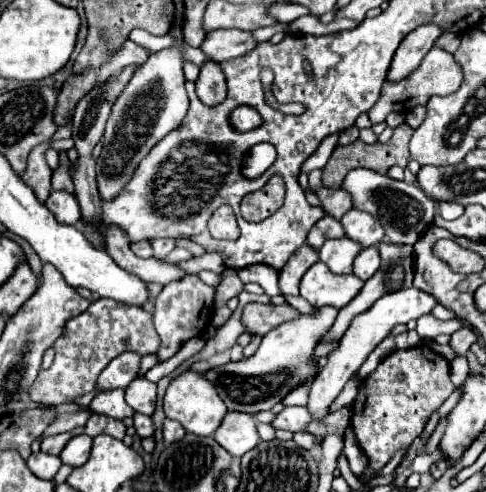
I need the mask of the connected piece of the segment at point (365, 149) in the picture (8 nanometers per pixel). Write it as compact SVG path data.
M403 122L403 124L399 124L395 128L395 132L393 132L393 136L391 136L391 140L387 144L379 144L379 142L365 144L363 140L355 140L349 146L341 146L341 144L335 146L329 162L323 168L323 186L327 186L327 188L341 188L341 182L343 182L345 174L351 168L371 168L371 170L383 172L383 174L387 172L387 168L391 168L395 164L405 168L407 162L409 162L409 138L411 138L411 134L413 134L413 128L407 122Z

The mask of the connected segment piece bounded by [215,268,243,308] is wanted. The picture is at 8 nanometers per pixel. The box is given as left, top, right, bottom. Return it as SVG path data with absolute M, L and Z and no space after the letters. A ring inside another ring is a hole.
M225 268L223 282L219 284L217 294L215 294L215 308L225 306L225 304L227 304L227 300L229 300L229 298L233 298L233 296L239 296L239 292L241 292L241 290L243 290L243 282L239 280L237 270Z

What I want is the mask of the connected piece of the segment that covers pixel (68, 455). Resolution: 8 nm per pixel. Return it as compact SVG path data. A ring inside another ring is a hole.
M79 434L79 436L73 436L67 446L63 448L63 452L59 454L63 464L69 464L69 466L81 466L83 462L87 462L89 458L89 452L91 452L91 442L93 438L87 436L87 434Z

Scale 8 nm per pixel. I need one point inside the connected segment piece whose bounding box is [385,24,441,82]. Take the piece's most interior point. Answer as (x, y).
(409, 54)

